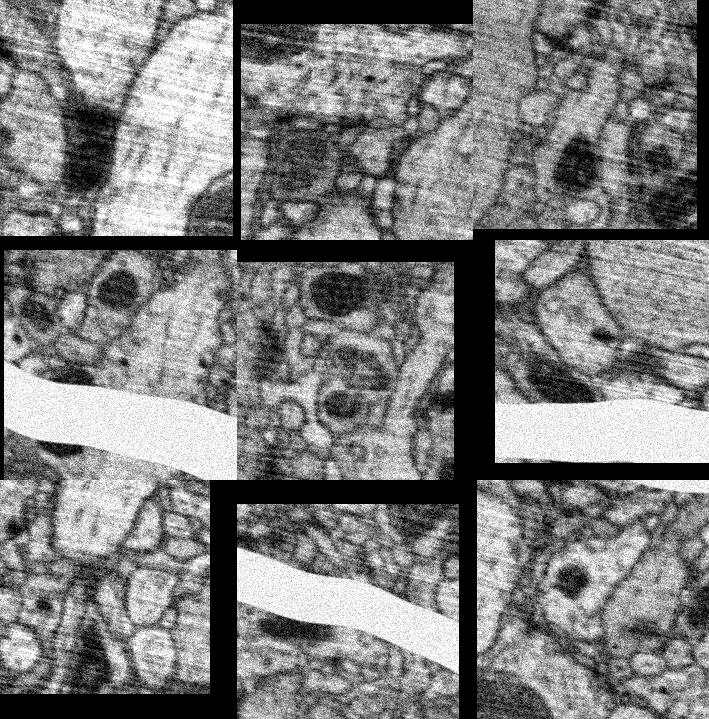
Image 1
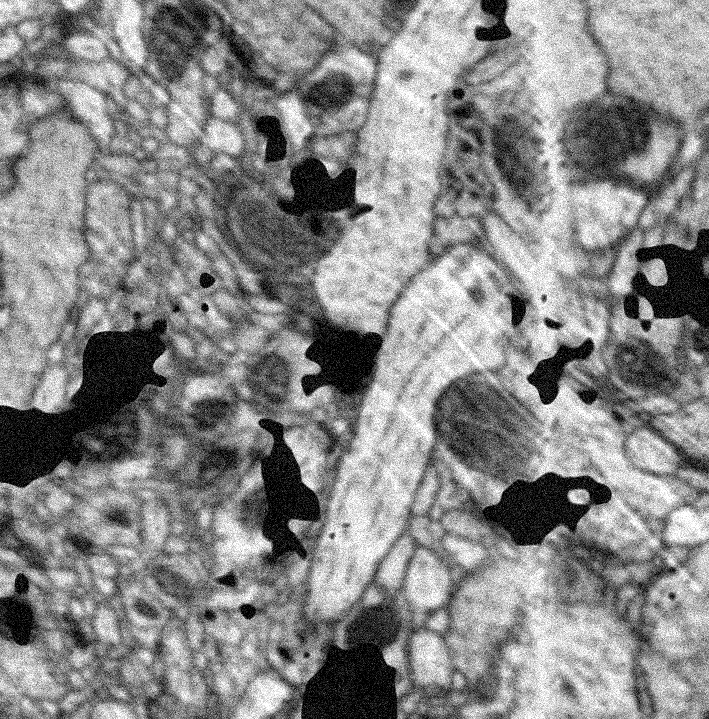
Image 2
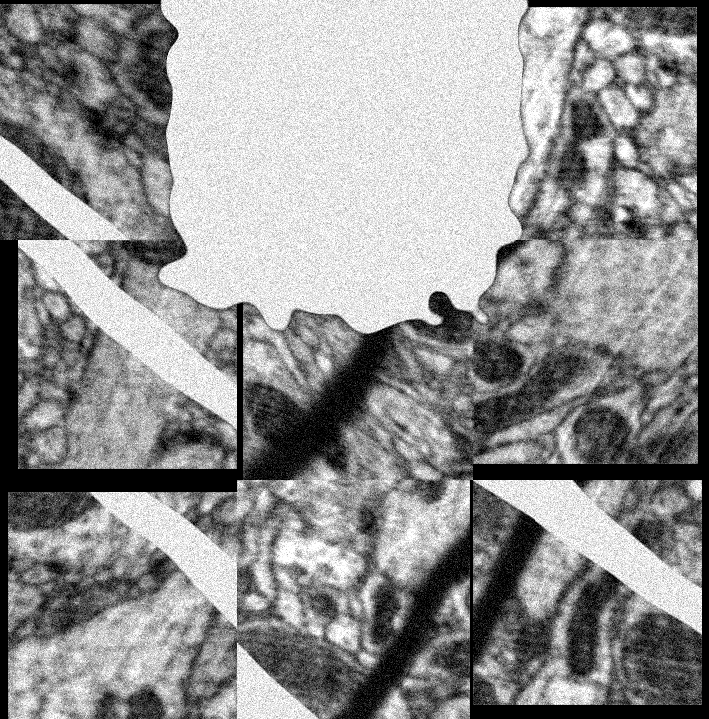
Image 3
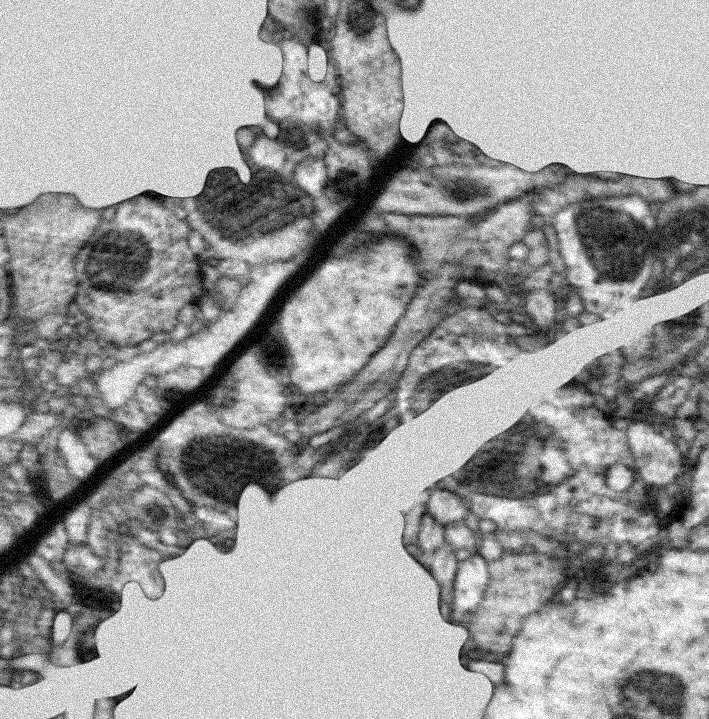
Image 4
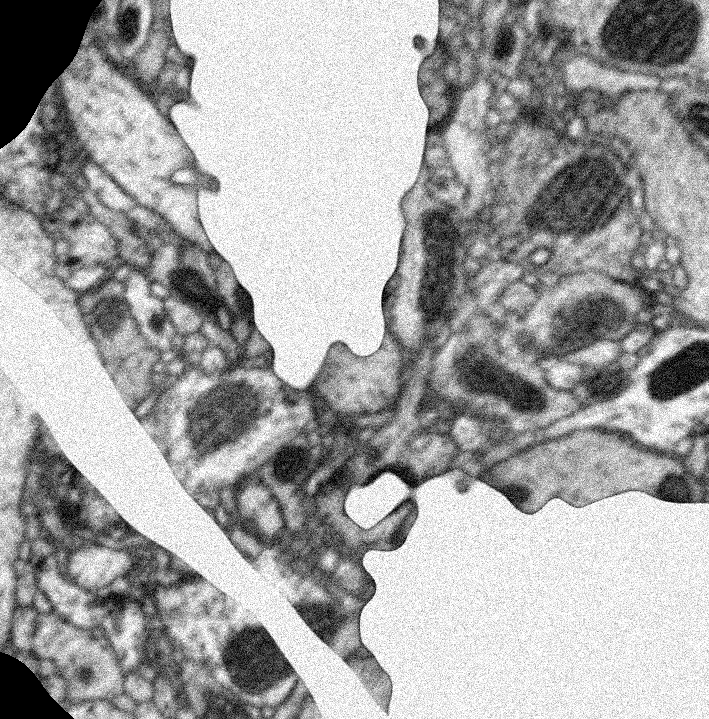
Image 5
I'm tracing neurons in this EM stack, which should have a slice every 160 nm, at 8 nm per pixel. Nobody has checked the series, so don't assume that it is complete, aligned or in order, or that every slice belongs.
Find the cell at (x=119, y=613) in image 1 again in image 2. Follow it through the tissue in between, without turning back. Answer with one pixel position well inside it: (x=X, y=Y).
(x=393, y=570)

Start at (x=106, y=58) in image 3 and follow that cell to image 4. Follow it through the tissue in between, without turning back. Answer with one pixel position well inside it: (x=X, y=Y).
(x=610, y=357)

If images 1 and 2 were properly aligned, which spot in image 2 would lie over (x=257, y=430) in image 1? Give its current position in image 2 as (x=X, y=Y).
(x=75, y=626)

